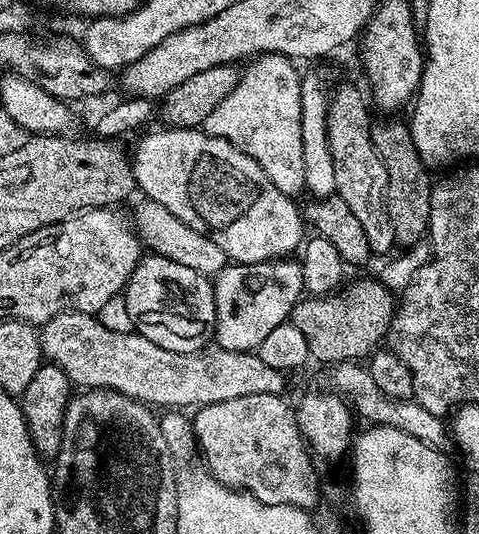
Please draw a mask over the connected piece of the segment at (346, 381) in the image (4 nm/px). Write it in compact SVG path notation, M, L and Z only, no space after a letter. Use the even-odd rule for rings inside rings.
M347 361L335 364L333 371L335 390L349 401L353 412L360 419L362 417L366 420L367 424L401 429L402 432L417 437L424 444L428 444L436 450L448 449L446 447L450 445L450 431L447 422L441 416L422 408L420 403L414 399L392 400L388 395L382 393L375 384L373 375L359 362Z

